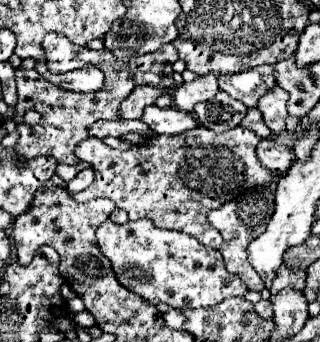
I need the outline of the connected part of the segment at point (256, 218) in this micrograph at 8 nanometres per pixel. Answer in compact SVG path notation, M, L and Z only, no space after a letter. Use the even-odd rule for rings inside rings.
M274 184L270 186L256 186L256 188L250 188L248 192L242 192L240 196L232 198L230 202L226 202L224 206L212 210L208 214L208 222L222 234L222 246L220 246L220 254L224 256L224 264L226 264L226 270L238 278L244 280L244 284L248 286L248 290L254 290L254 292L262 292L266 286L262 282L262 278L252 272L250 268L250 262L248 262L248 244L260 236L264 232L264 228L268 226L268 220L274 212Z

